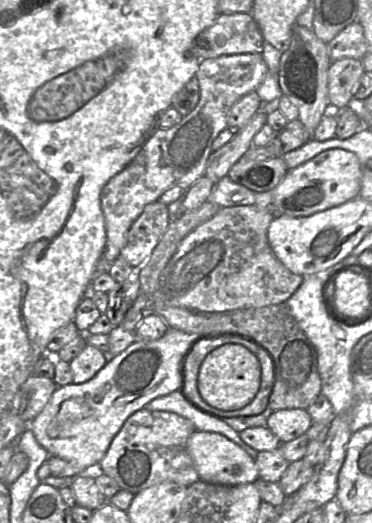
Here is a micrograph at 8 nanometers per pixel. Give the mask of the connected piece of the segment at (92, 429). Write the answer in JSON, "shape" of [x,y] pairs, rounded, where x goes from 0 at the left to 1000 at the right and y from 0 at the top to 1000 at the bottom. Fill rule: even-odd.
{"shape":[[[454,627],[419,650],[366,648],[333,671],[298,685],[242,727],[220,734],[156,738],[116,784],[78,809],[99,845],[140,872],[194,885],[218,901],[255,904],[288,859],[339,801],[395,771],[470,746],[492,727],[492,686],[524,641]]]}

